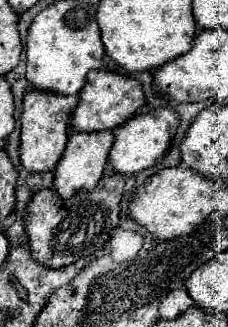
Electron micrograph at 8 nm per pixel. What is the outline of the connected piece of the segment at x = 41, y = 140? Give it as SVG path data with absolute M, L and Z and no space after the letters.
M30 89L24 95L24 111L22 111L22 149L20 157L24 167L30 171L54 171L60 161L70 129L70 115L78 105L78 95L58 95L40 89Z

